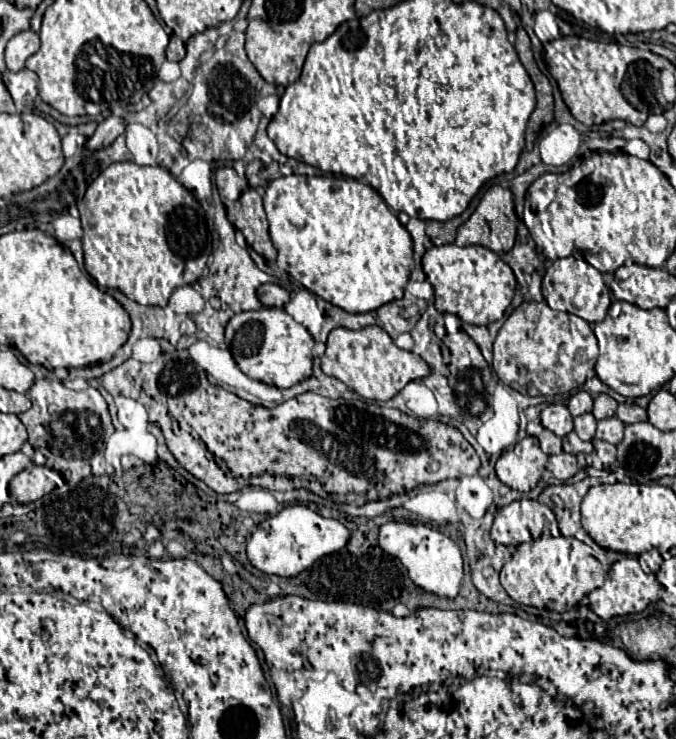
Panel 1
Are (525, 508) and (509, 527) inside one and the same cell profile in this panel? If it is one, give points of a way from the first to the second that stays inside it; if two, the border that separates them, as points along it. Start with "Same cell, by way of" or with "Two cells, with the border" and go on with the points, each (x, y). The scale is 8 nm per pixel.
Same cell, by way of (521, 524)

